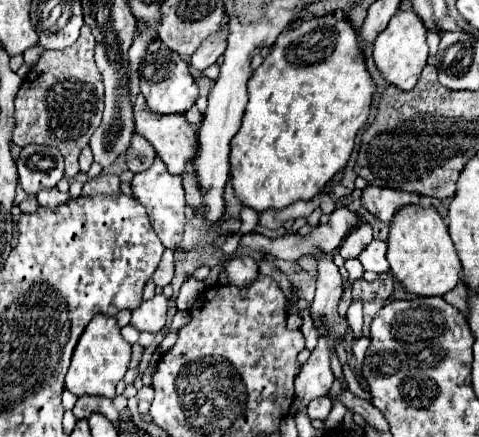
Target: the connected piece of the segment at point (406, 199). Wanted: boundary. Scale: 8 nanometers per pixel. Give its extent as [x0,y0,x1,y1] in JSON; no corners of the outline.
[360,186,420,222]

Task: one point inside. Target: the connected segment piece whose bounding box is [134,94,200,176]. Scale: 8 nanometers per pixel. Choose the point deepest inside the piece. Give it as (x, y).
(175, 140)

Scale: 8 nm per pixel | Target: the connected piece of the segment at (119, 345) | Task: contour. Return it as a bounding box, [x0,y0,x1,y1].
[66,314,130,398]

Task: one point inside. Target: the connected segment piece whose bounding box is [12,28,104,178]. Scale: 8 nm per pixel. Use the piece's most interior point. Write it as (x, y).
(60, 103)

